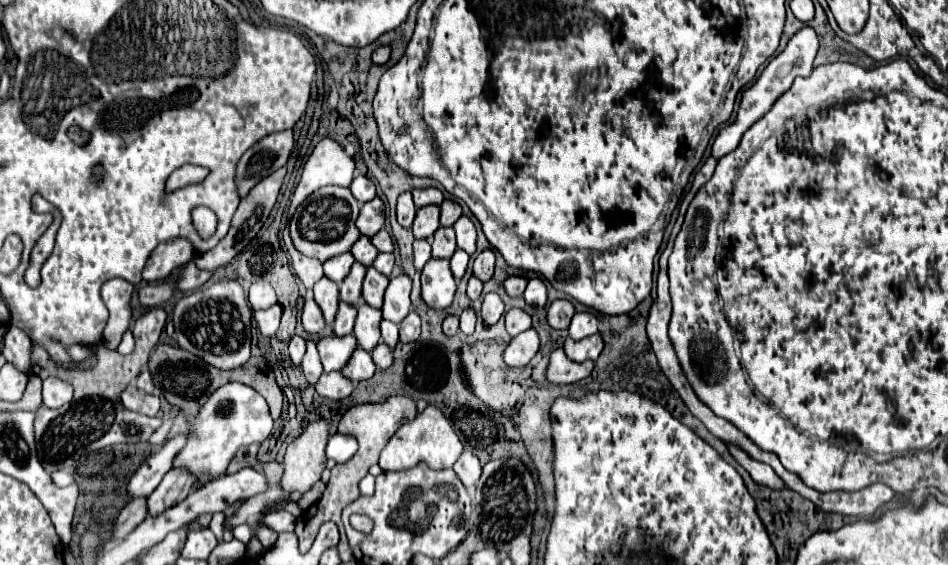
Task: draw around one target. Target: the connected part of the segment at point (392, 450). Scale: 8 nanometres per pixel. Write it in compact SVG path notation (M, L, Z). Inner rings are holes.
M428 406L422 414L418 414L412 422L404 424L404 428L400 428L388 442L388 446L382 450L380 454L380 468L384 472L400 472L400 470L408 470L414 468L416 464L424 462L428 464L428 468L432 470L442 470L442 468L452 468L456 464L456 460L462 454L462 441L453 424L446 420L446 416L436 408L436 406Z

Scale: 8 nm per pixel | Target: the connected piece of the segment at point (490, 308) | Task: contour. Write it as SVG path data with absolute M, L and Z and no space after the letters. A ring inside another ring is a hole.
M486 294L484 302L482 302L482 320L486 324L496 324L500 320L500 316L504 314L504 302L500 300L498 294Z

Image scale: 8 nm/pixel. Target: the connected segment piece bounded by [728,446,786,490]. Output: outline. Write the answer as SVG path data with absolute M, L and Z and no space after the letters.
M728 446L728 448L730 448L730 452L732 452L732 456L750 472L750 476L752 476L752 480L754 480L756 484L764 484L764 486L776 488L776 490L786 488L786 484L776 476L776 472L774 472L768 464L764 464L764 462L754 462L752 458L748 458L746 452L742 452L742 450L736 448L736 446Z

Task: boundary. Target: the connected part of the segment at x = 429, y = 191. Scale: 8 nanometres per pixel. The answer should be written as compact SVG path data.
M426 188L426 190L412 190L412 196L414 196L414 204L416 208L424 208L424 206L440 206L442 204L442 192L436 190L436 188Z

